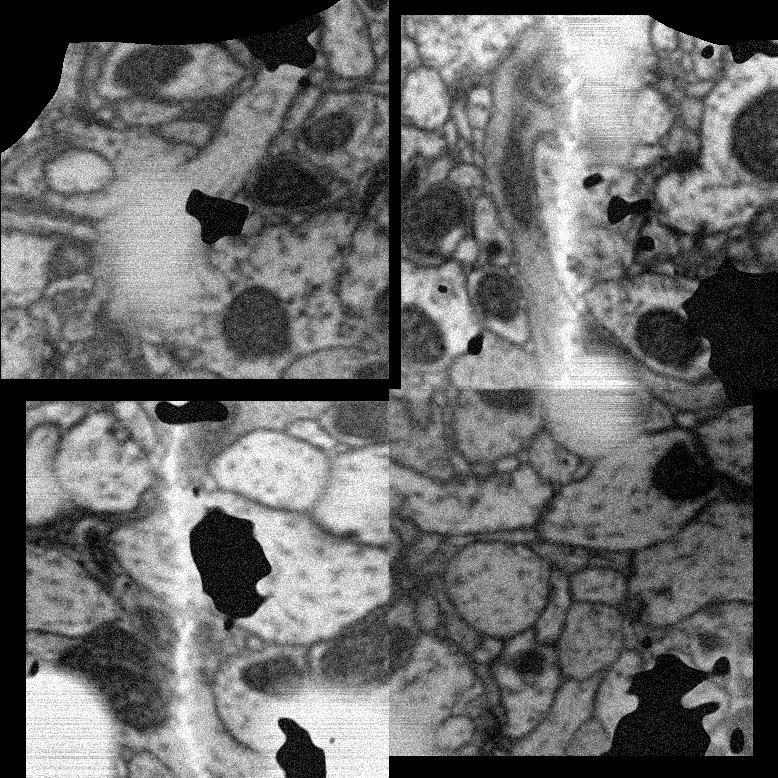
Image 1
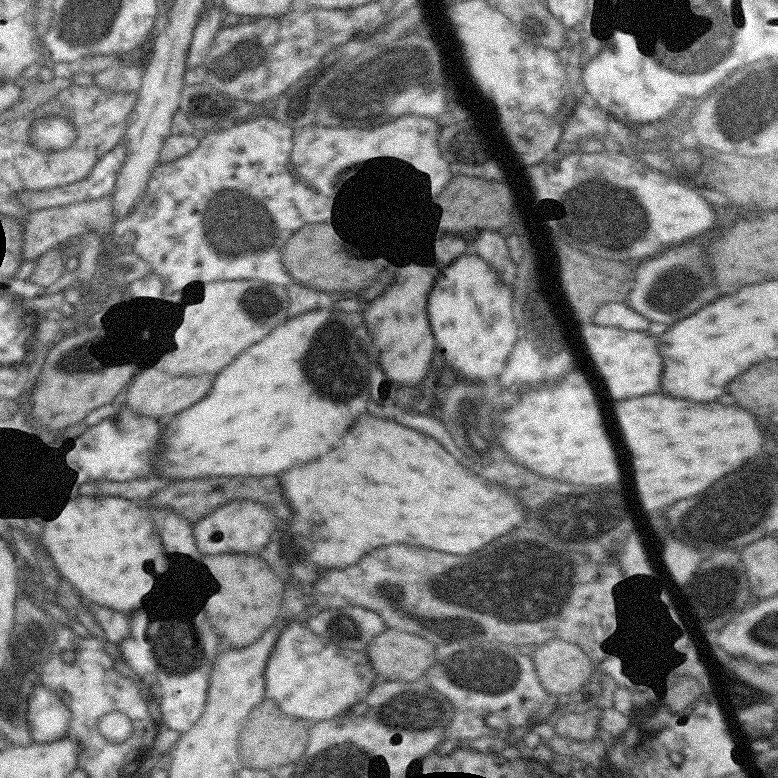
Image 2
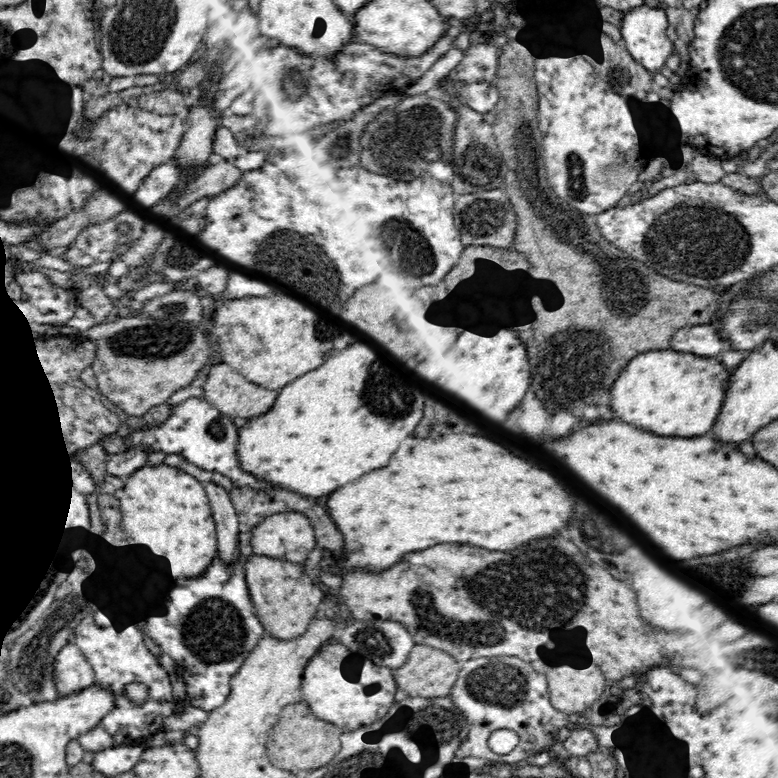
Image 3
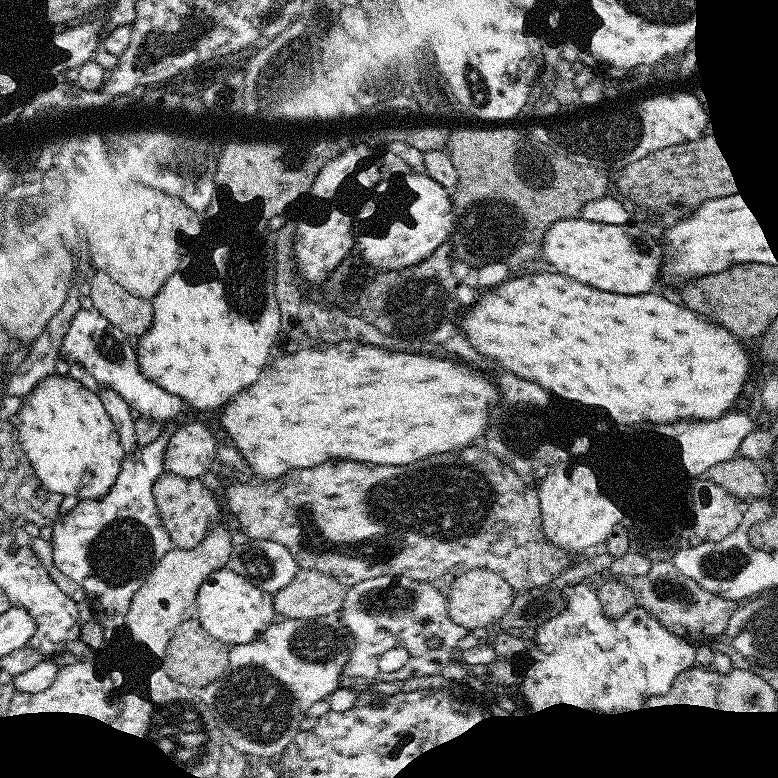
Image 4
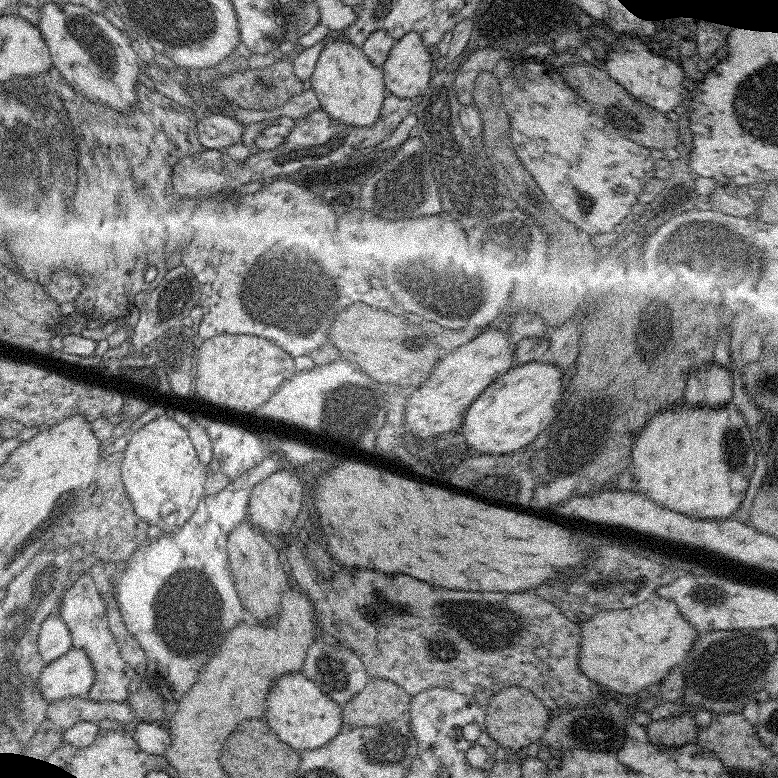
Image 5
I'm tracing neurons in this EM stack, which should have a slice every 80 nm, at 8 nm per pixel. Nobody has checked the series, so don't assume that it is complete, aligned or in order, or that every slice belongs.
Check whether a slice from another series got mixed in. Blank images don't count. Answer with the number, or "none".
none

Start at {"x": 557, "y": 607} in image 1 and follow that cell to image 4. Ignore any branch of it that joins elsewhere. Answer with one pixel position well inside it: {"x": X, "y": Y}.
{"x": 120, "y": 413}

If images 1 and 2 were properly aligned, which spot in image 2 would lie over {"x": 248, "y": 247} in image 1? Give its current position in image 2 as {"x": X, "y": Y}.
{"x": 198, "y": 158}

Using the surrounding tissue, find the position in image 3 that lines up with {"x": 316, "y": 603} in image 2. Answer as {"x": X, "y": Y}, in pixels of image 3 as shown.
{"x": 349, "y": 612}

